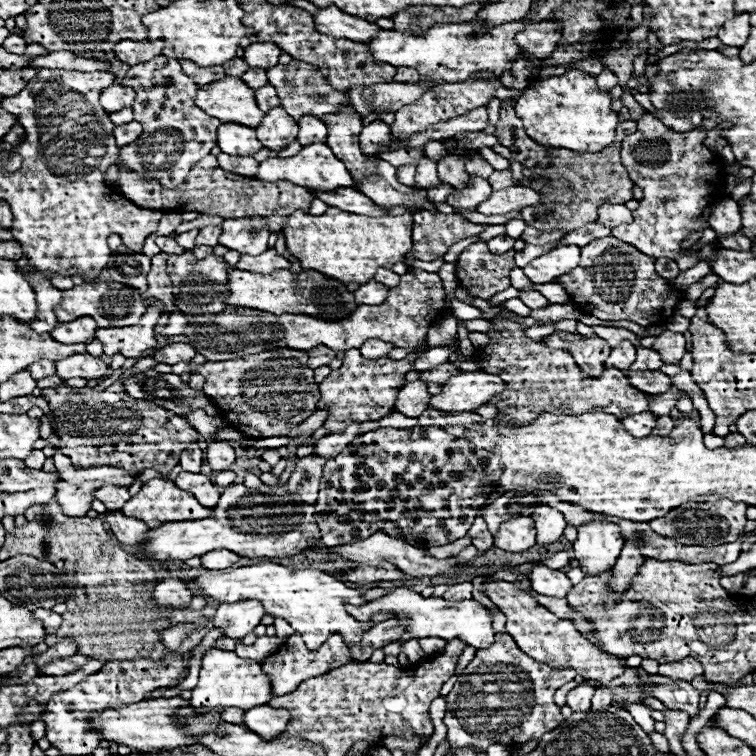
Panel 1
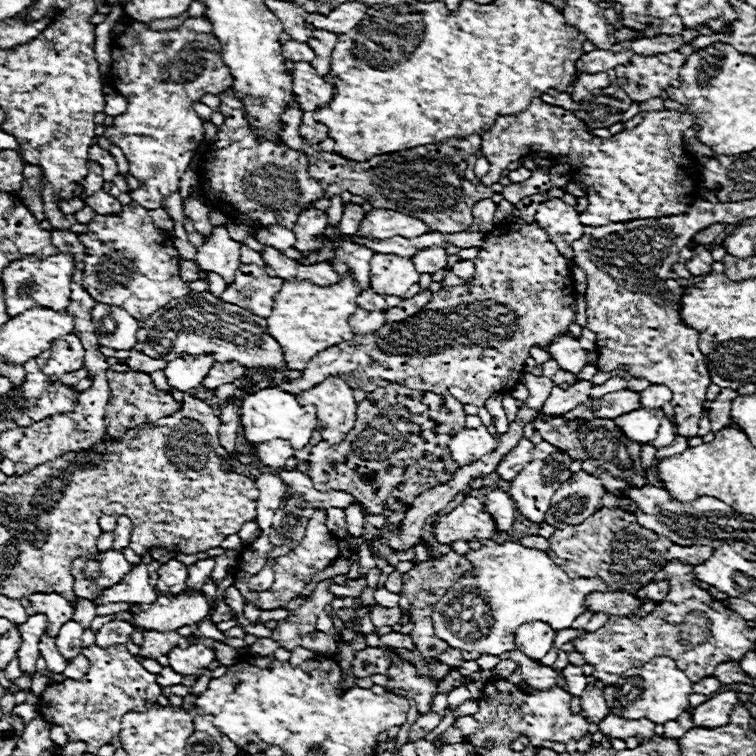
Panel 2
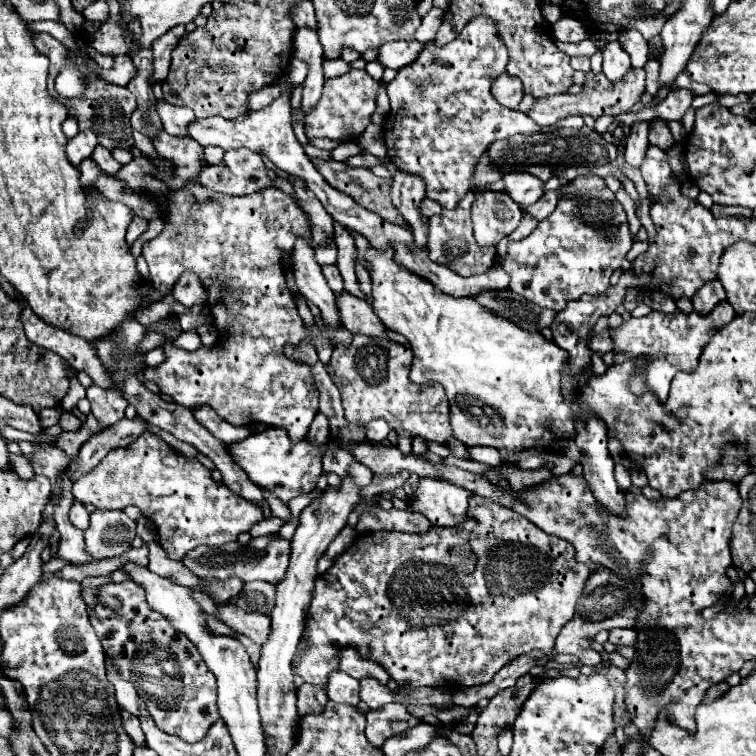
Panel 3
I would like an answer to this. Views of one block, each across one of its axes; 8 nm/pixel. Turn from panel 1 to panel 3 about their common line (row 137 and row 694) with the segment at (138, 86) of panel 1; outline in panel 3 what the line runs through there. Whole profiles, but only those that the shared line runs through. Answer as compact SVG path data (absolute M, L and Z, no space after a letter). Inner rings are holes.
M106 584L100 586L98 606L90 612L90 622L116 666L120 666L124 678L128 678L138 694L146 702L146 710L154 718L156 726L166 734L194 744L200 742L208 728L218 720L216 710L216 678L204 666L204 660L196 646L176 628L156 624L156 618L142 620L132 616L132 584ZM170 656L170 674L162 670L162 662Z

